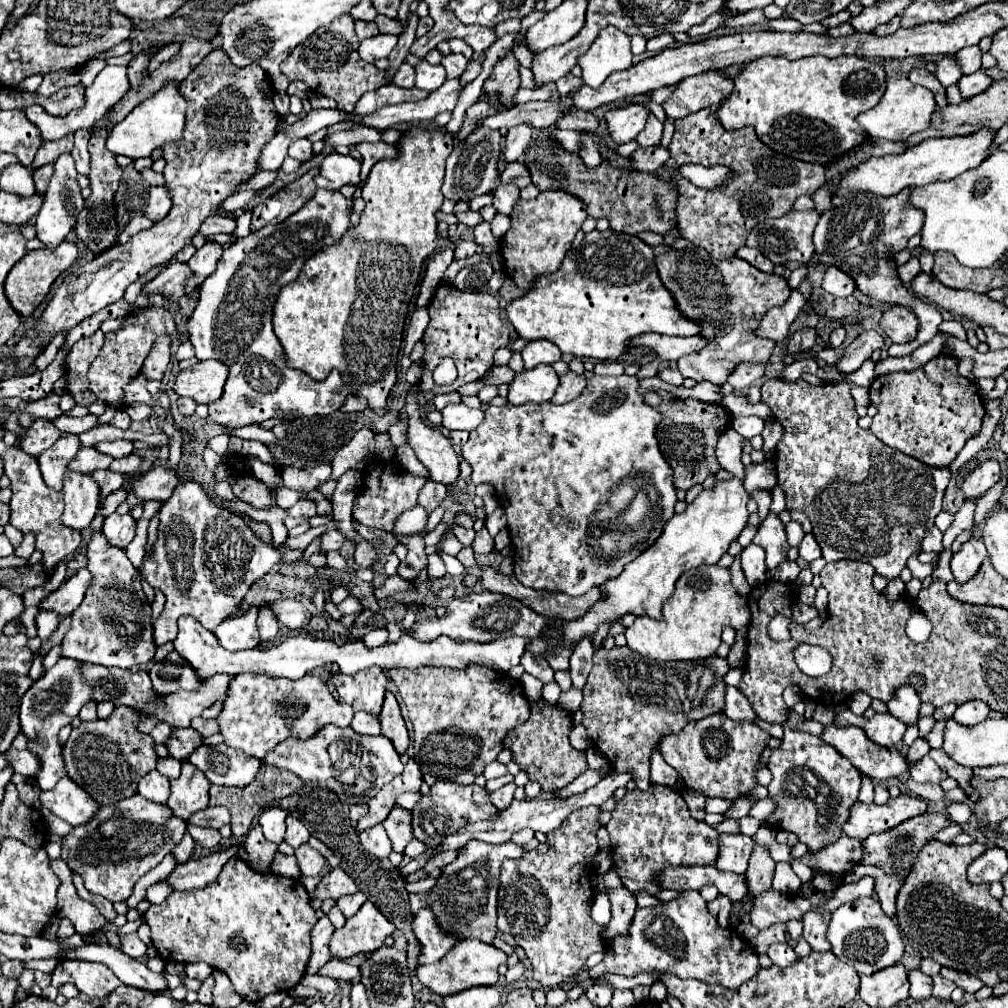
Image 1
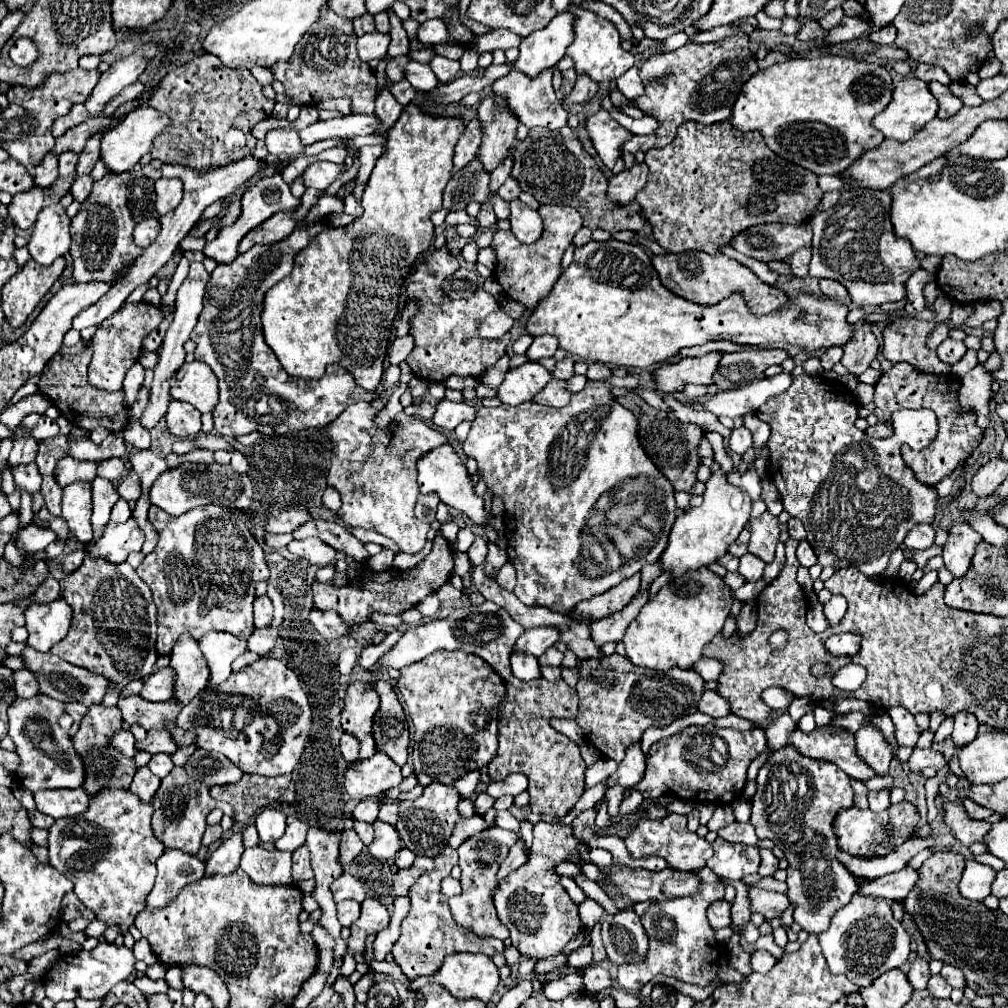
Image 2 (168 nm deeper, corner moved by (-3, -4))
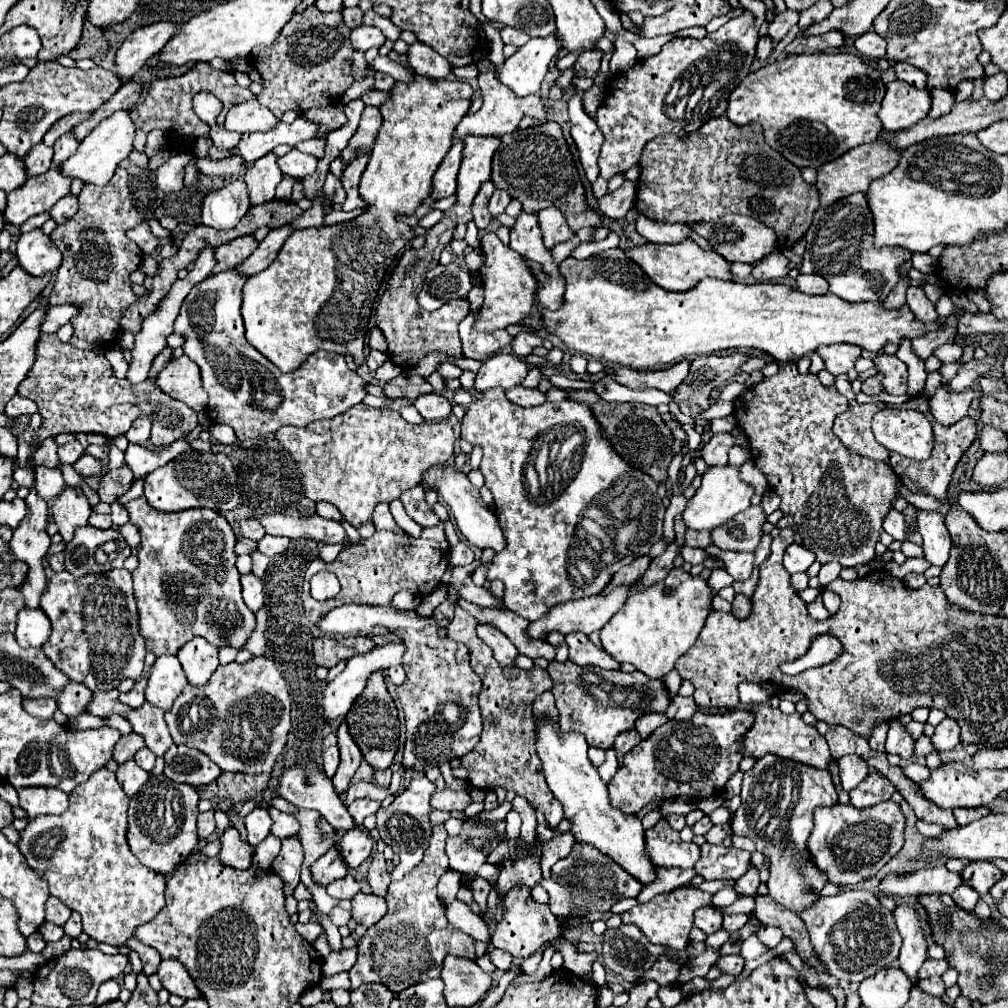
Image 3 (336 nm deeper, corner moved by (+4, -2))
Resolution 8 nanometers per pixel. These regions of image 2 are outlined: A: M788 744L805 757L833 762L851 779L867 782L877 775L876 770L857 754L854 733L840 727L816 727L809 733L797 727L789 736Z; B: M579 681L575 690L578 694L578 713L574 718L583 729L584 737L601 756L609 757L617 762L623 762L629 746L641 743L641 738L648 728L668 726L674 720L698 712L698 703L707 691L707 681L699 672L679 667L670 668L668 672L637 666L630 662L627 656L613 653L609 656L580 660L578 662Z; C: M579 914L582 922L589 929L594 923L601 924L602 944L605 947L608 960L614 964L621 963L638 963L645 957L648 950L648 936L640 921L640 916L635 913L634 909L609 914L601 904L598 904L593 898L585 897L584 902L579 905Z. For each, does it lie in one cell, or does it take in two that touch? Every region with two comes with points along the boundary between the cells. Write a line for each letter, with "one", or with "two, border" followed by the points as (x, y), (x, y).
A: one
B: one
C: one

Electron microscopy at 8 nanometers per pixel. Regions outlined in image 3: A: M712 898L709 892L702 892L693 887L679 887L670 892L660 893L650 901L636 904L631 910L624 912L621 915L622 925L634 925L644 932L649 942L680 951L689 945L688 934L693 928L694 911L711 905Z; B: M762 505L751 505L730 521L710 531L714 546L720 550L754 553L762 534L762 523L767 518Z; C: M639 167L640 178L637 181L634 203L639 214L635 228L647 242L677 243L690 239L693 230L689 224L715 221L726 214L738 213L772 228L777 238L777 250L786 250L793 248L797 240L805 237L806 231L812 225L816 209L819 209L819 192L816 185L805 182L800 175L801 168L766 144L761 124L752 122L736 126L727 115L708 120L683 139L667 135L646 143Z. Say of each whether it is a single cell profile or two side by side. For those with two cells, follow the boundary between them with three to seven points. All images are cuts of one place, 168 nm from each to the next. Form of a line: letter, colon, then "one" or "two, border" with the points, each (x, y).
A: one
B: one
C: two, border (639, 214), (643, 213), (657, 221), (686, 223), (688, 225)

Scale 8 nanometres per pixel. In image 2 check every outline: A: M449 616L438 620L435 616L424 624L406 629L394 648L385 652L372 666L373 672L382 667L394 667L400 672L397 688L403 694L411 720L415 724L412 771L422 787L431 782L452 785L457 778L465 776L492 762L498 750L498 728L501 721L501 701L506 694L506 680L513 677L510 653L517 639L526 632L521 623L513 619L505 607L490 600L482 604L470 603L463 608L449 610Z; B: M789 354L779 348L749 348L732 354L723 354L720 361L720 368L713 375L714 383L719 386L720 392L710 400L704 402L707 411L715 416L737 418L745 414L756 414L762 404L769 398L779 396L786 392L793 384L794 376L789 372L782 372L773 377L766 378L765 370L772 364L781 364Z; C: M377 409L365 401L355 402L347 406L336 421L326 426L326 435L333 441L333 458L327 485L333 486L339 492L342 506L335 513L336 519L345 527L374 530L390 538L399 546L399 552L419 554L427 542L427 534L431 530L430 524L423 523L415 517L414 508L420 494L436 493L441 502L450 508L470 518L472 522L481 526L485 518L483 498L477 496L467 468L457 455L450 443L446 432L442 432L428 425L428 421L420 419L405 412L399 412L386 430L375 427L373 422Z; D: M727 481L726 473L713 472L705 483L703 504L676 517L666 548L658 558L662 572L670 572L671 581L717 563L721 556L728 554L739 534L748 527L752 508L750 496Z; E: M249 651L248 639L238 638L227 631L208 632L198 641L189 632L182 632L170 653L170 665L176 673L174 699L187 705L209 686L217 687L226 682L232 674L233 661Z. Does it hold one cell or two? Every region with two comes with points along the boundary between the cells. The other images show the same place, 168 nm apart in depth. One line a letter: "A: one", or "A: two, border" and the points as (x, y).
A: two, border (398, 670), (435, 650), (461, 649), (482, 657), (505, 680)
B: two, border (765, 377), (737, 388), (720, 391)
C: two, border (449, 440), (429, 449), (416, 461), (417, 484), (422, 492)
D: one
E: two, border (198, 641), (199, 649), (207, 662), (210, 672), (209, 685)

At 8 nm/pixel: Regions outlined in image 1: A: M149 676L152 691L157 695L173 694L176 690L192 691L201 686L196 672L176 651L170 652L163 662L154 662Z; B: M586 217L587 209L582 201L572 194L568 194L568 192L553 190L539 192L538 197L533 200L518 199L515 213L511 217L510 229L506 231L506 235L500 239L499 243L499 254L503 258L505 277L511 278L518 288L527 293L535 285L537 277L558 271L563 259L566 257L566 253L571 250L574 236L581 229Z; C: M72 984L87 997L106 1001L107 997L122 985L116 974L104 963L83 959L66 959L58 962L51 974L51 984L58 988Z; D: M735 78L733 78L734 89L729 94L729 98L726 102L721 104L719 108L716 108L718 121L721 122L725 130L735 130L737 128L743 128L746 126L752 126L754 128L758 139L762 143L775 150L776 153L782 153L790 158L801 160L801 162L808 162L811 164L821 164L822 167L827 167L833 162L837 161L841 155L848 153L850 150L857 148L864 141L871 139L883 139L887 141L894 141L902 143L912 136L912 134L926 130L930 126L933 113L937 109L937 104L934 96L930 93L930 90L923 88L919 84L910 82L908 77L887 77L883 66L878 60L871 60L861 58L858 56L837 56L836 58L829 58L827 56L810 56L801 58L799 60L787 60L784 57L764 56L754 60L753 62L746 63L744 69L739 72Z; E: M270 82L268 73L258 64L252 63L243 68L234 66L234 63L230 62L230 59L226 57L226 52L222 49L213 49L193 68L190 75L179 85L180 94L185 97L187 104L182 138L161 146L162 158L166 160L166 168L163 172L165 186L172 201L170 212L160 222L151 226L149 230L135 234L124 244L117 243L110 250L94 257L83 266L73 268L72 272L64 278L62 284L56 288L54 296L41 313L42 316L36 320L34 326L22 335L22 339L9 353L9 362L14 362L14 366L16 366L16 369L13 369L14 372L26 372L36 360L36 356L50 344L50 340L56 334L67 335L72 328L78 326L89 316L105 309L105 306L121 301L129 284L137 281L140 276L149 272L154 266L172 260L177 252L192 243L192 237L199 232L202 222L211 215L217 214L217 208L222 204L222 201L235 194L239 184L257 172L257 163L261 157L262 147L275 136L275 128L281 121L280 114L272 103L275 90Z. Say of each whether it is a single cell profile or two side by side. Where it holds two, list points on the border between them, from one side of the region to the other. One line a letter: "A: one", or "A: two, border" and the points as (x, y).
A: one
B: one
C: one
D: two, border (887, 77), (885, 89), (879, 100), (856, 117), (856, 120), (869, 139)
E: one

